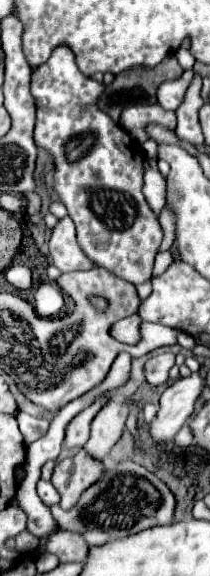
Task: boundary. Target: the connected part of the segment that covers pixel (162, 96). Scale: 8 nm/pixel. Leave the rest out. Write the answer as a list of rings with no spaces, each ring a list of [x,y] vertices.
[[[185,71],[179,79],[167,81],[161,87],[157,87],[157,101],[163,109],[177,109],[183,101],[183,93],[189,87],[189,81],[193,77],[193,71]]]

